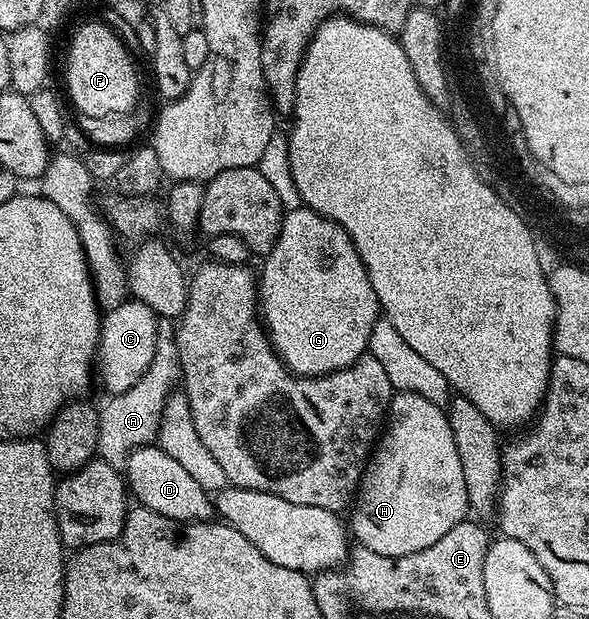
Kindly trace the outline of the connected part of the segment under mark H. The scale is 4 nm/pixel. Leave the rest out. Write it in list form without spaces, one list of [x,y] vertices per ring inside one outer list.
[[[397,392],[390,401],[388,422],[358,482],[350,519],[348,515],[353,538],[372,553],[404,557],[436,545],[448,529],[456,529],[467,518],[470,510],[463,466],[447,412],[428,397]]]

